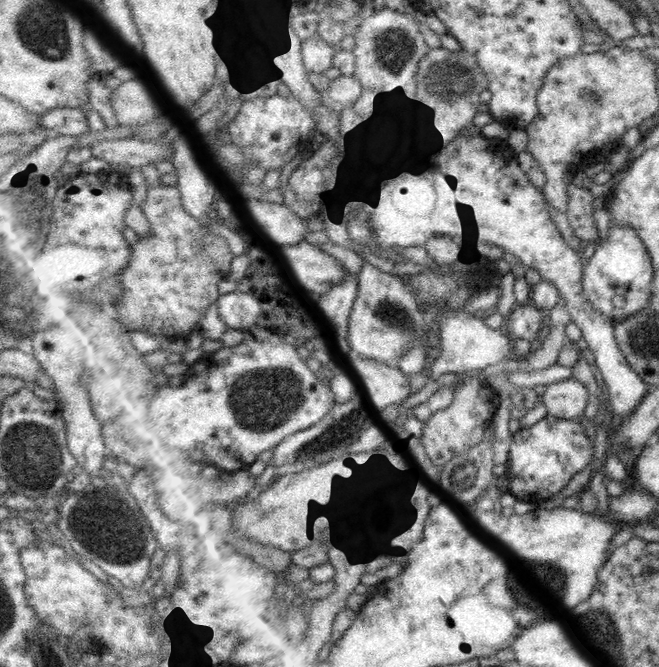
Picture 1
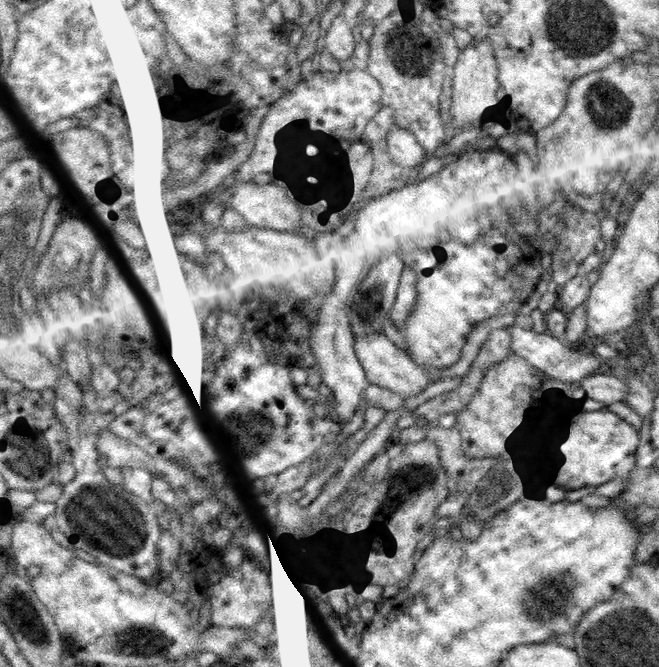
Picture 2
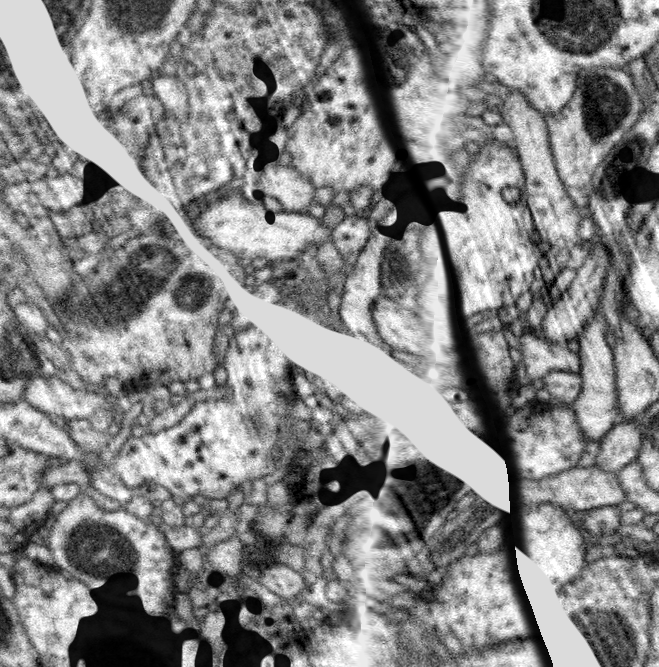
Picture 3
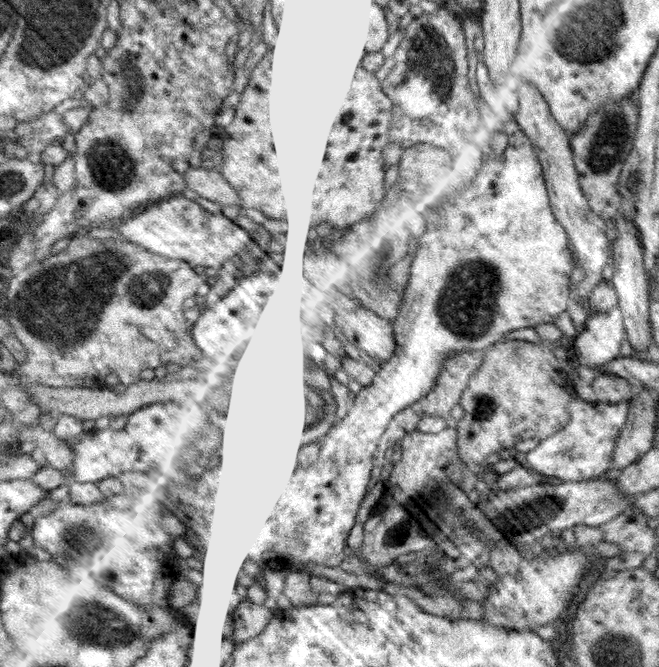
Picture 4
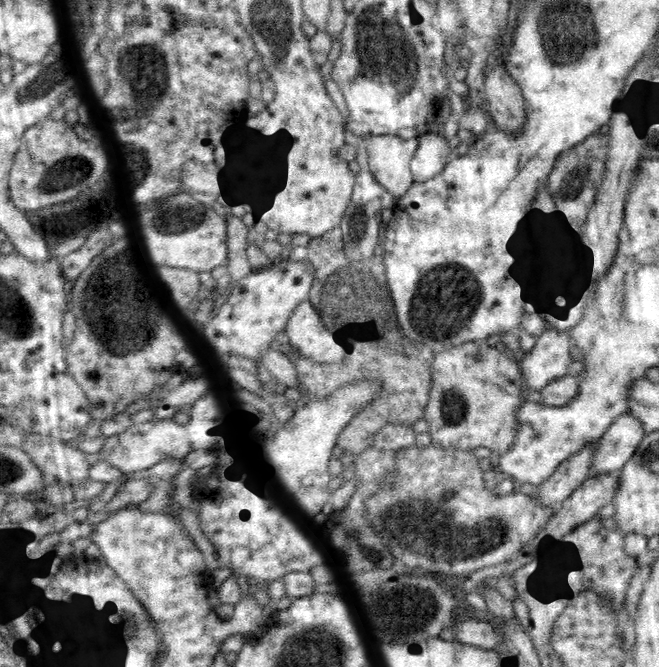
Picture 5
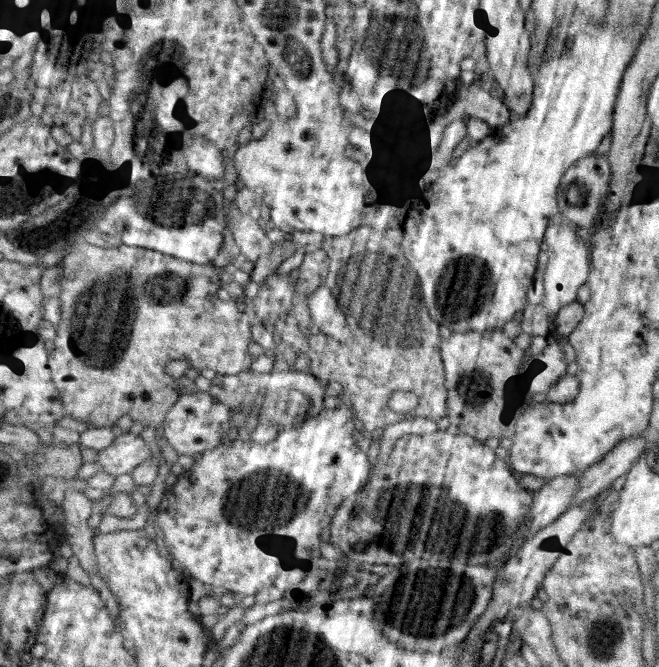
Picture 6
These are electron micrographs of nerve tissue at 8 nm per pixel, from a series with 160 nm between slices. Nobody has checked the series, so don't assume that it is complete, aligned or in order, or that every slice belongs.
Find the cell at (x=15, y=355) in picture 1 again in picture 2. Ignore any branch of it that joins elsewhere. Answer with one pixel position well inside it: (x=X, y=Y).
(x=36, y=372)

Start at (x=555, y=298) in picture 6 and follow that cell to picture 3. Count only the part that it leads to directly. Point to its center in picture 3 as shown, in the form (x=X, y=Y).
(x=556, y=219)

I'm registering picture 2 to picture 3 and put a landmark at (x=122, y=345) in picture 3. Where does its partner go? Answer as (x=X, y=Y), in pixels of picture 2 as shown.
(x=131, y=321)

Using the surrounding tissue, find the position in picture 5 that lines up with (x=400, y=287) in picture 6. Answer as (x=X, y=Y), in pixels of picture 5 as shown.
(x=382, y=295)

